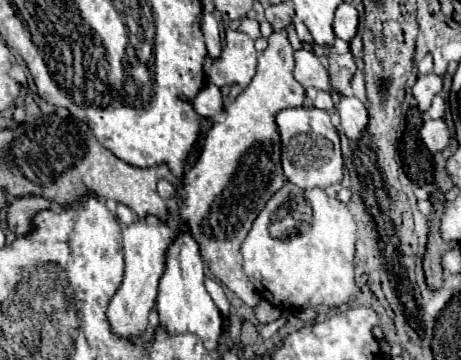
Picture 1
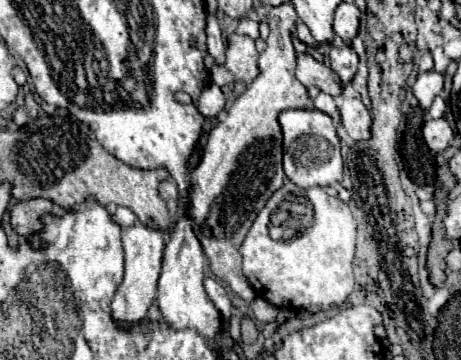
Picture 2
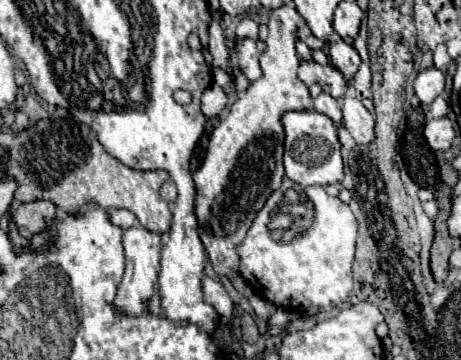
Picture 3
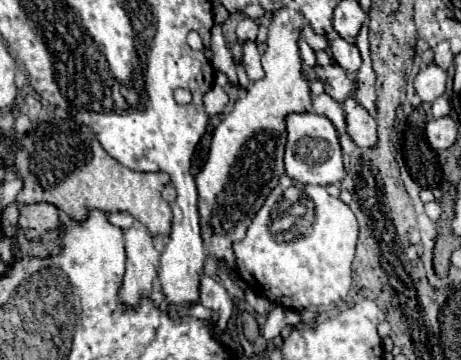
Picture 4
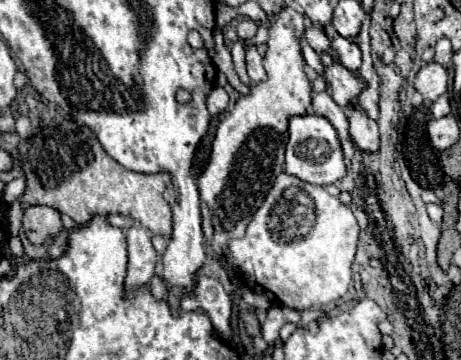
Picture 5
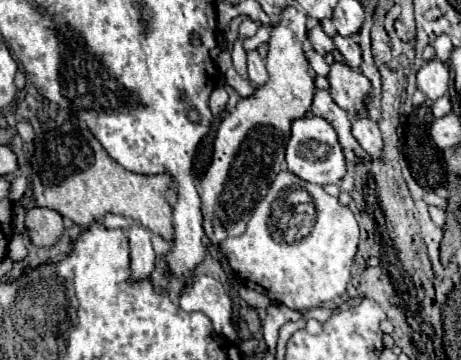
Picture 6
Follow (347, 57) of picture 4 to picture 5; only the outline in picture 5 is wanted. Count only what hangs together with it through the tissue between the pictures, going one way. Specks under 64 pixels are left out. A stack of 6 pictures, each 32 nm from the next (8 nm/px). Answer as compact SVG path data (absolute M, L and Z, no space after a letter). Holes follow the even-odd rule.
M336 36L332 40L332 48L336 50L340 64L344 64L346 68L352 68L352 72L356 72L360 68L362 54L360 54L360 48L358 48L356 42L352 42L348 38L342 38L342 36Z

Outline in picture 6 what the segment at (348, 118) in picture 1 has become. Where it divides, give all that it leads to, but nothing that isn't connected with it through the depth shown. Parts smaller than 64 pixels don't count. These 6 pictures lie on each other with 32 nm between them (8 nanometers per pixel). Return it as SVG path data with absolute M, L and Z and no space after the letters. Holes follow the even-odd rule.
M352 116L352 134L358 140L358 144L376 160L384 160L384 142L382 142L382 134L378 130L378 124L372 122L370 118L362 118L362 116Z

